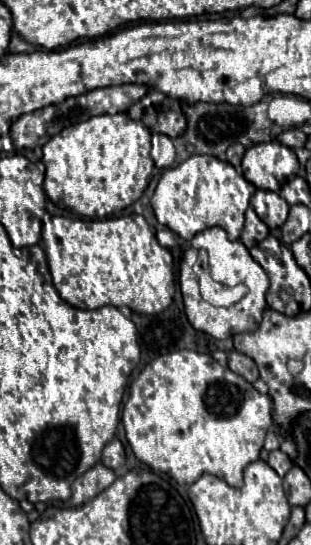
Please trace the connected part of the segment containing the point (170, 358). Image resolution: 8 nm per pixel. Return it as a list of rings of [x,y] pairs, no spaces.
[[[173,351],[151,361],[129,387],[127,403],[121,415],[127,441],[139,461],[153,471],[167,473],[177,483],[195,483],[203,473],[223,479],[227,485],[241,489],[243,471],[259,459],[265,435],[273,425],[273,399],[261,395],[249,381],[221,367],[211,355],[197,351]]]

